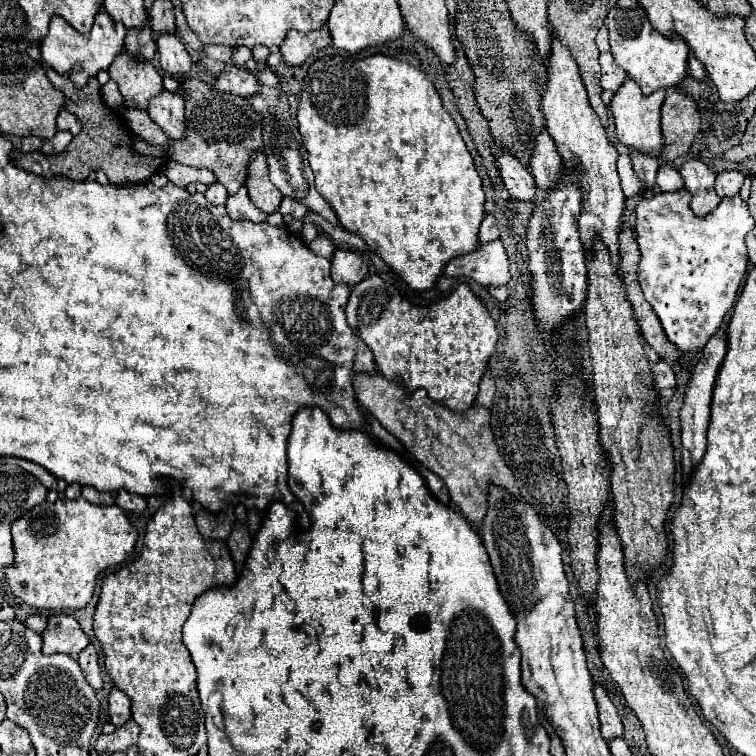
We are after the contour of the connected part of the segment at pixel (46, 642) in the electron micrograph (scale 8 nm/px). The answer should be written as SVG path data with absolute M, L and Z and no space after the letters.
M53 615L47 621L47 629L43 631L43 653L65 653L77 655L83 647L89 645L89 637L81 631L79 623L71 615Z

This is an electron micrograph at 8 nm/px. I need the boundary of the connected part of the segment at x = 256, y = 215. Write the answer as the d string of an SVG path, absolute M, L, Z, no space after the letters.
M241 187L235 195L227 197L227 213L231 215L231 219L249 219L253 223L263 223L267 221L267 213L259 211L247 197L247 189Z

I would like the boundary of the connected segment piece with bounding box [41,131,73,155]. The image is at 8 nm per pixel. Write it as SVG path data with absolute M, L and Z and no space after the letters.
M57 131L57 135L55 135L55 137L51 137L51 139L47 139L47 141L43 143L41 151L43 151L43 153L47 153L47 155L61 153L61 151L69 145L71 137L73 137L73 135L71 135L71 133L67 133L67 131Z

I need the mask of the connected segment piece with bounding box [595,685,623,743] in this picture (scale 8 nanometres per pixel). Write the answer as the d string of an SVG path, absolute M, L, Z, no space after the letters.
M595 685L595 699L599 709L599 721L601 721L601 735L607 743L611 743L617 737L623 737L623 725L619 719L619 713L613 705L613 701L607 697L601 685Z

